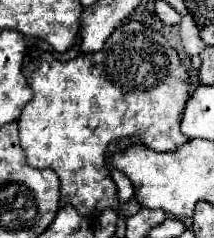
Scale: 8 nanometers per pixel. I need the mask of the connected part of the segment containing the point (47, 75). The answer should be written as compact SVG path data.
M140 22L120 24L100 52L80 54L74 60L58 62L48 56L38 56L38 48L30 48L22 66L34 66L28 74L34 98L24 106L18 118L18 138L26 160L32 168L52 168L60 178L60 202L76 206L90 218L96 218L104 208L114 206L114 210L118 210L120 206L116 186L104 164L104 154L112 140L140 136L148 148L158 152L176 150L188 140L180 132L180 118L186 98L190 96L190 74L160 32L154 32Z

